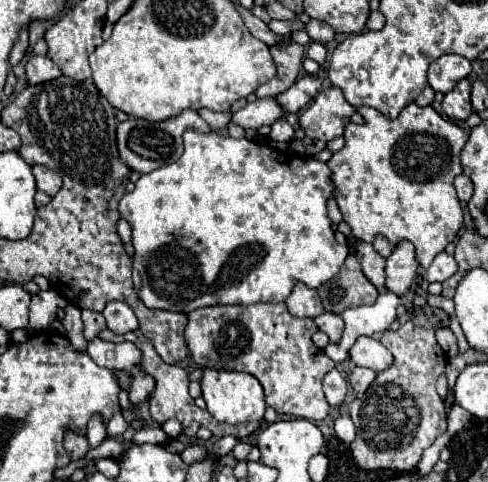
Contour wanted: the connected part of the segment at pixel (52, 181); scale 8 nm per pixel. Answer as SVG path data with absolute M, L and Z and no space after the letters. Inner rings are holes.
M33 165L33 175L35 175L35 181L37 181L37 189L47 193L47 195L57 195L57 191L61 189L61 177L51 171L49 167L43 167L43 165Z

